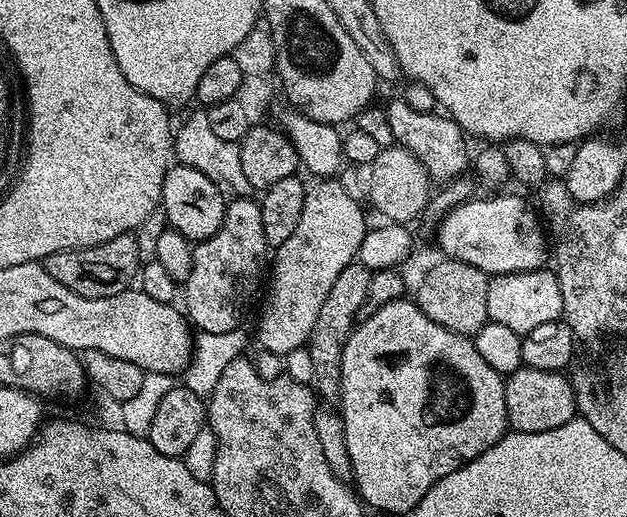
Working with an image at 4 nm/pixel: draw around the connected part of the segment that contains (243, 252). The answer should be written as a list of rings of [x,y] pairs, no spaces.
[[[236,197],[227,204],[222,217],[222,225],[208,239],[201,239],[192,248],[194,253],[194,269],[190,269],[190,277],[182,285],[183,310],[190,320],[191,326],[197,332],[206,333],[226,333],[237,330],[244,319],[244,314],[248,311],[248,306],[252,303],[252,298],[256,295],[256,290],[260,287],[260,278],[265,278],[264,258],[269,258],[270,248],[266,237],[262,233],[262,213],[259,202],[254,198]]]

